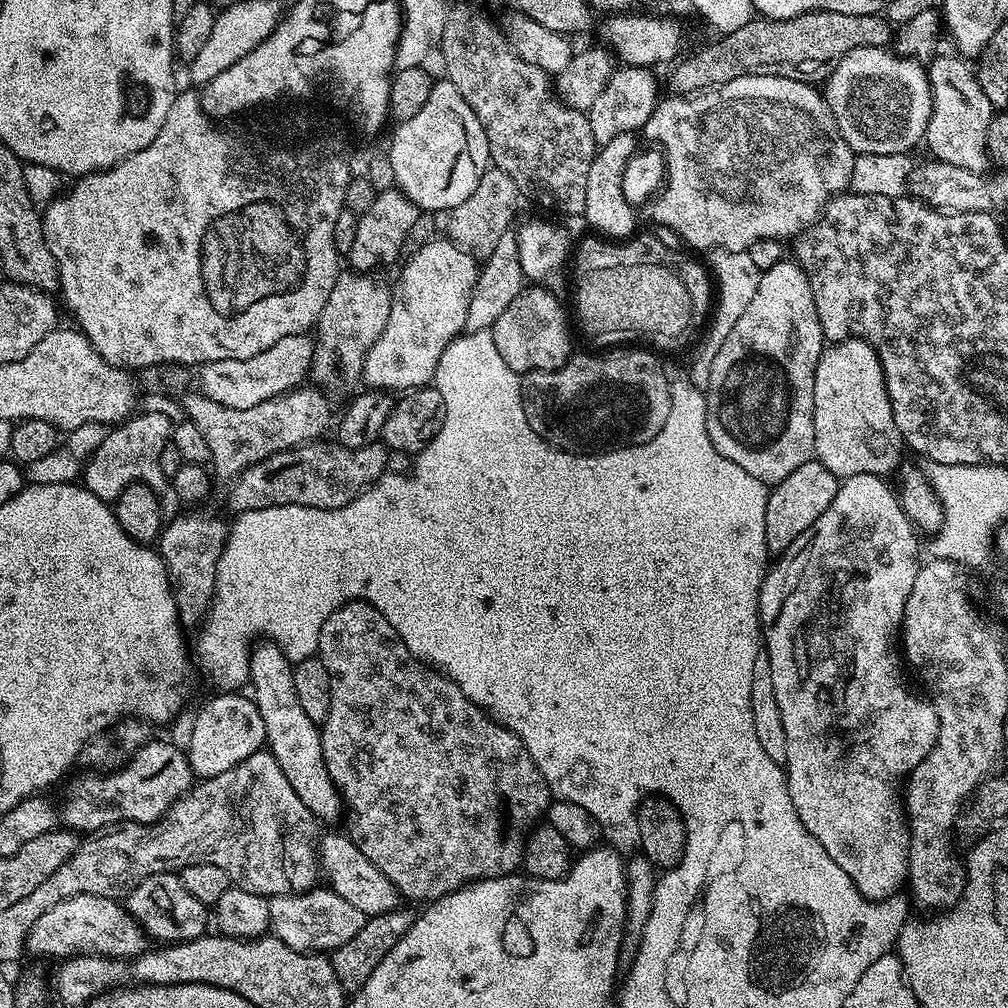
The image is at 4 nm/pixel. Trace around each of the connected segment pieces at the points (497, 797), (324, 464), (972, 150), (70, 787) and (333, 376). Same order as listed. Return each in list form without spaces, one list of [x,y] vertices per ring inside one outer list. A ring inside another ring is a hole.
[[[352,600],[349,604],[343,604],[326,622],[322,622],[320,641],[316,647],[322,666],[326,666],[330,674],[330,714],[326,714],[324,723],[320,728],[320,741],[322,742],[322,754],[326,762],[326,770],[334,782],[334,786],[340,791],[344,799],[346,809],[346,834],[378,866],[386,878],[395,886],[405,901],[424,900],[431,902],[449,896],[452,892],[458,892],[466,884],[474,884],[478,880],[493,880],[499,876],[511,876],[521,867],[524,858],[524,841],[530,829],[547,813],[549,804],[554,800],[552,789],[548,787],[546,778],[538,770],[534,758],[526,750],[526,746],[497,720],[492,719],[483,708],[478,707],[462,690],[458,690],[456,683],[449,676],[444,676],[431,668],[429,664],[423,664],[416,656],[406,650],[402,638],[374,610],[374,606],[365,604],[362,600]]]
[[[338,442],[301,444],[285,452],[262,458],[231,481],[228,508],[232,514],[262,510],[270,506],[341,508],[359,492],[365,492],[389,467],[389,449],[377,442],[361,448],[347,448]],[[385,467],[385,468],[384,468]]]
[[[937,55],[926,68],[932,91],[932,113],[923,143],[928,144],[932,151],[929,153],[937,160],[950,162],[950,166],[962,166],[962,170],[987,173],[990,161],[986,130],[990,130],[994,109],[990,98],[982,94],[982,86],[978,86],[973,65],[959,55],[951,55]]]
[[[164,738],[149,740],[132,755],[128,763],[114,772],[88,771],[92,772],[76,776],[72,781],[69,779],[63,785],[64,801],[58,804],[59,823],[77,834],[99,832],[111,824],[131,820],[139,824],[152,824],[164,816],[170,805],[179,800],[194,783],[186,753]]]
[[[344,270],[322,306],[322,314],[314,325],[314,343],[312,346],[312,368],[310,380],[321,389],[340,388],[347,380],[361,379],[368,348],[374,346],[378,334],[386,330],[386,318],[390,314],[392,288],[376,274]]]

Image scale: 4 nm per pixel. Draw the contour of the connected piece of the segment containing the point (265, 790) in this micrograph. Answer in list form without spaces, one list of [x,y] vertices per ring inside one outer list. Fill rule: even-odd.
[[[261,750],[238,764],[248,780],[248,792],[240,792],[244,800],[244,828],[248,828],[248,864],[244,874],[236,876],[233,887],[264,899],[285,896],[288,888],[306,892],[317,885],[320,878],[318,845],[320,826],[311,810],[294,793],[289,779],[282,773],[271,752]],[[288,880],[288,884],[280,884]]]

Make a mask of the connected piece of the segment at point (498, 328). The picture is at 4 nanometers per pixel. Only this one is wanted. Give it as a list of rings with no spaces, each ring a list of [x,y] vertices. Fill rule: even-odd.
[[[528,286],[520,291],[490,329],[494,346],[498,346],[498,354],[502,354],[502,362],[518,374],[561,368],[574,352],[568,320],[559,298],[538,288],[542,286],[532,287],[536,288]]]

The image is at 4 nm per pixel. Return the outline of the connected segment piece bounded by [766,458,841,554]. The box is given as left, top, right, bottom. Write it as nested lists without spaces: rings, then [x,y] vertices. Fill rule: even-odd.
[[[815,458],[798,466],[794,474],[782,478],[782,482],[769,491],[766,502],[766,546],[769,553],[785,552],[801,534],[810,530],[810,526],[814,526],[814,522],[826,514],[826,506],[834,502],[834,494],[838,494],[840,486],[838,477]]]

